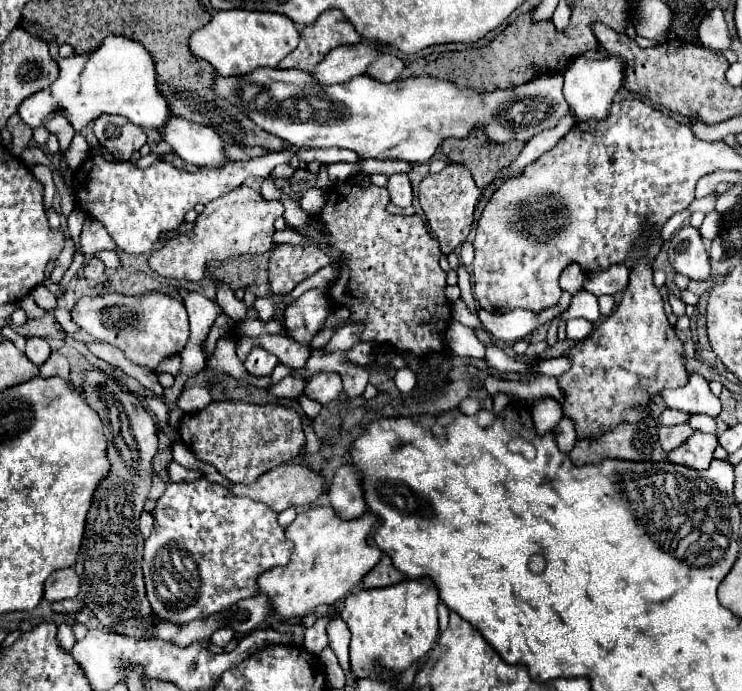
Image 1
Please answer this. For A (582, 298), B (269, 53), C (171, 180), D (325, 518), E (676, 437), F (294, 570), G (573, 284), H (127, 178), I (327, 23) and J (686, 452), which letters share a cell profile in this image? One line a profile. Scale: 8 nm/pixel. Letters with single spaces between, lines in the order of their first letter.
A
B
C H
D F
E
G
I
J

